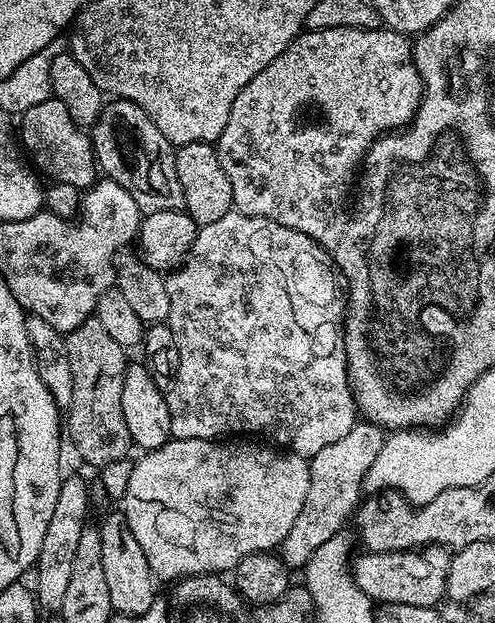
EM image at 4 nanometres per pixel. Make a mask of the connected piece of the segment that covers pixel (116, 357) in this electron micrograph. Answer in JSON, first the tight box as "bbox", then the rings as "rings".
{"bbox":[64,316,132,469],"rings":[[[93,316],[86,319],[76,328],[76,330],[65,335],[66,352],[70,360],[70,369],[72,369],[72,400],[66,409],[64,424],[66,432],[74,440],[84,462],[95,469],[102,469],[112,463],[123,461],[129,452],[132,452],[130,435],[128,434],[128,425],[124,423],[124,414],[121,413],[121,391],[124,386],[124,374],[128,357],[127,351],[117,344],[115,339],[109,335],[102,322]]]}

